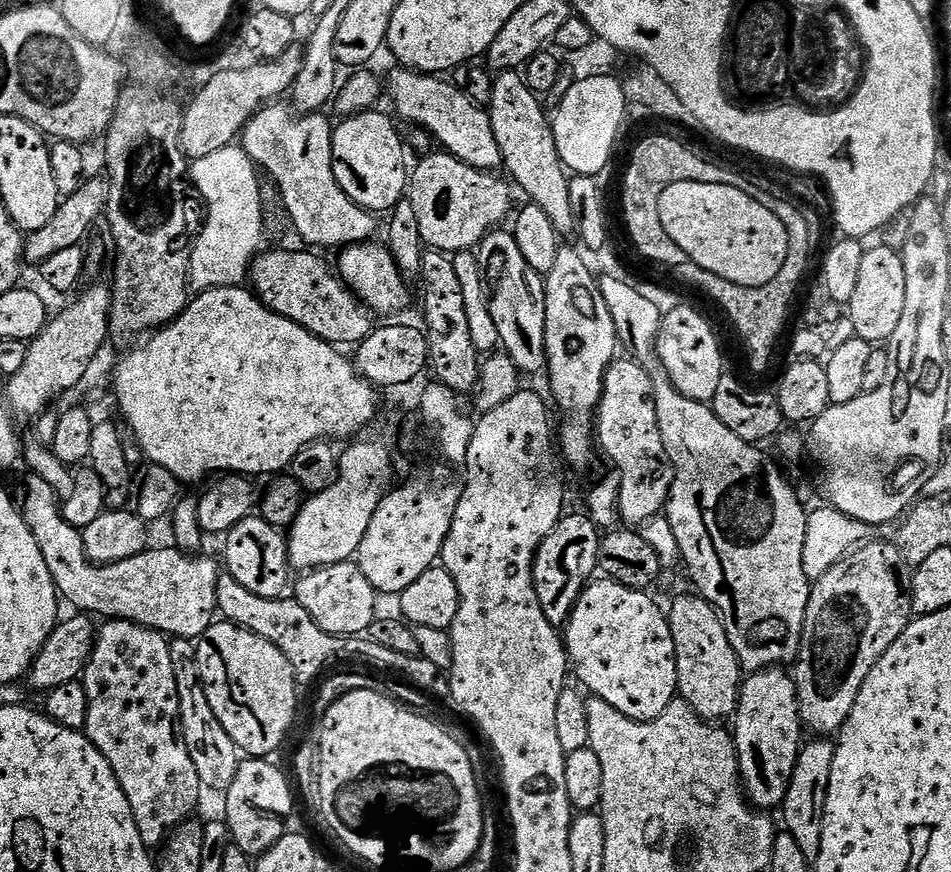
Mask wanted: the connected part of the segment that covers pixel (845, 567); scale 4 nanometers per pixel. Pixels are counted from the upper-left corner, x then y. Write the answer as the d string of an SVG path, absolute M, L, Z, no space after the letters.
M875 540L853 548L812 584L800 655L794 661L800 723L812 734L839 733L866 674L914 619L910 567L895 543Z

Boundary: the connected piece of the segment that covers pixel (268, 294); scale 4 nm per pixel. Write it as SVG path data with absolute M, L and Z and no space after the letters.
M284 248L261 251L250 269L251 291L271 312L301 324L308 333L327 344L360 345L372 332L374 313L348 289L333 265L331 268L322 257L315 256L320 255L315 251L304 251L308 252L287 252Z

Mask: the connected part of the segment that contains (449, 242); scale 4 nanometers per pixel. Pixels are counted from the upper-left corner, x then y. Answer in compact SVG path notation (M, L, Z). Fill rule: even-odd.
M436 150L417 168L415 165L410 172L410 199L418 216L423 243L429 249L449 254L475 249L484 240L484 235L499 229L508 211L509 216L513 211L513 189L509 181L504 180L449 156L443 150Z

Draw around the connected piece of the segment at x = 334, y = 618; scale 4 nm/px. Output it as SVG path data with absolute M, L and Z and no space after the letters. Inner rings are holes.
M354 562L347 564L331 564L325 568L313 568L305 571L300 581L295 581L294 598L302 606L306 606L306 614L326 630L326 634L335 636L364 636L376 619L376 599L378 593L370 582L366 582L366 574Z

